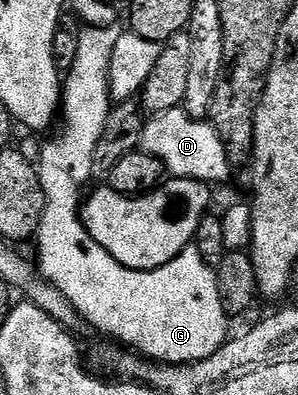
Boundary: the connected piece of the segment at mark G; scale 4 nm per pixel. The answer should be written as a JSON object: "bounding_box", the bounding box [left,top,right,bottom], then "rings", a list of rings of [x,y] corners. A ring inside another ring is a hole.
{"bounding_box":[36,23,230,362],"rings":[[[120,23],[106,28],[84,29],[85,33],[77,40],[77,49],[73,52],[73,65],[63,76],[61,90],[61,107],[59,109],[59,128],[61,133],[53,141],[42,143],[41,159],[36,165],[37,176],[41,179],[41,189],[45,195],[45,209],[41,224],[37,228],[36,263],[40,275],[53,284],[67,302],[83,317],[90,329],[102,332],[105,336],[114,336],[118,345],[132,350],[154,362],[192,362],[211,358],[219,346],[223,346],[230,335],[230,321],[223,310],[223,302],[219,302],[219,286],[216,271],[197,252],[188,246],[173,260],[162,268],[149,271],[137,271],[124,268],[111,254],[93,241],[88,230],[82,224],[79,209],[83,196],[77,193],[81,180],[73,176],[73,156],[90,158],[95,153],[104,124],[108,120],[111,109],[109,94],[109,62],[115,44],[119,41],[123,28]]]}

